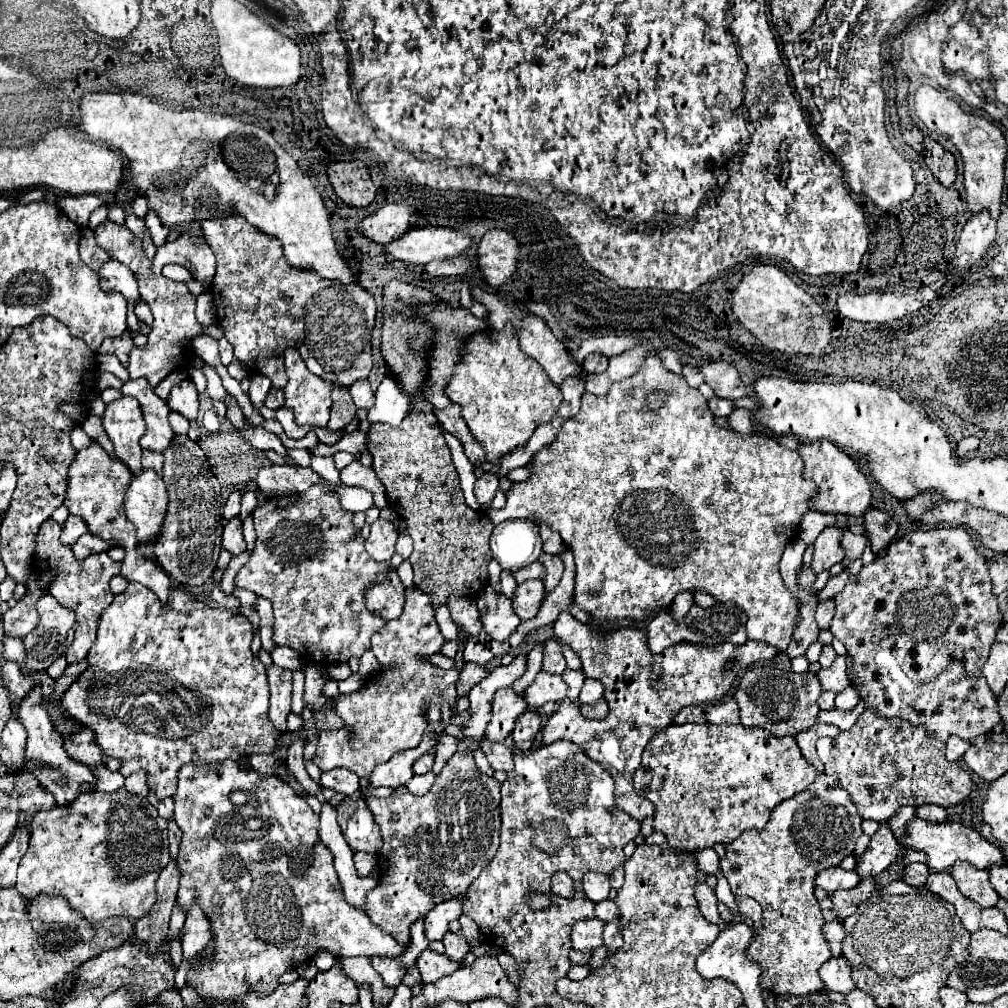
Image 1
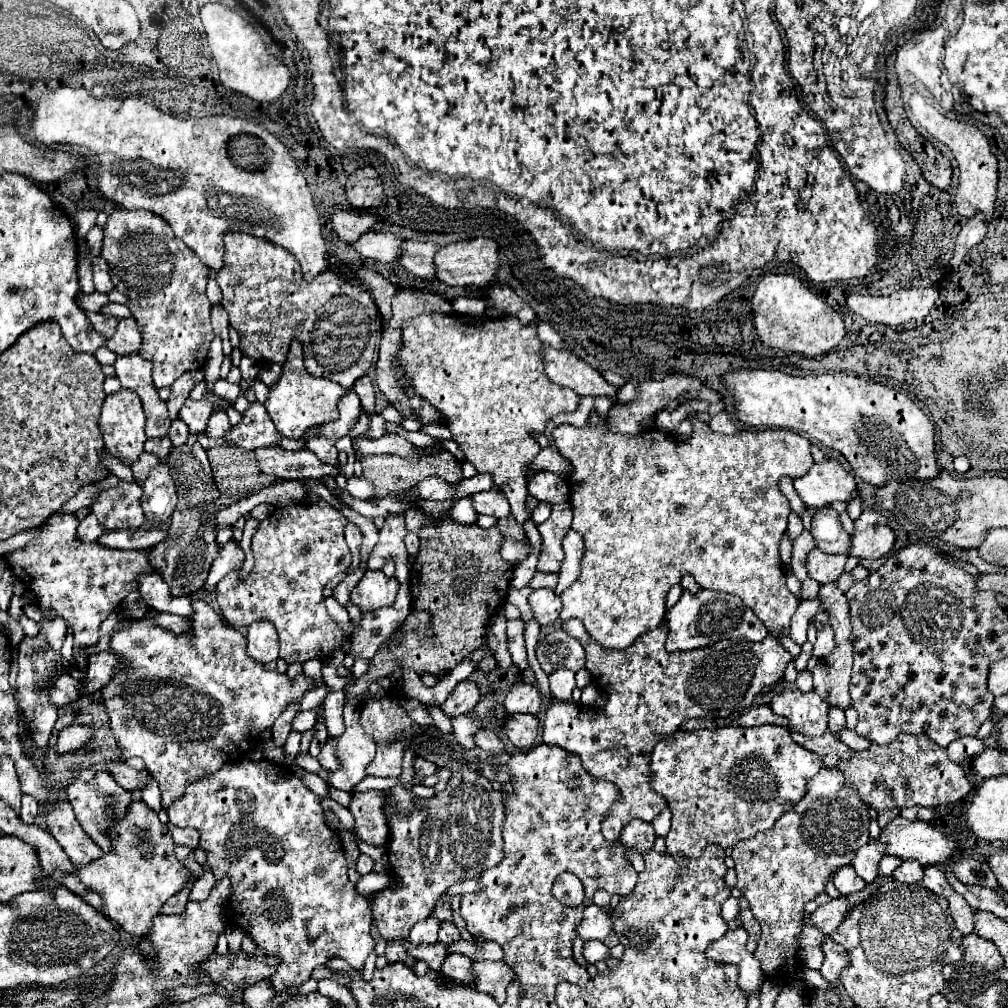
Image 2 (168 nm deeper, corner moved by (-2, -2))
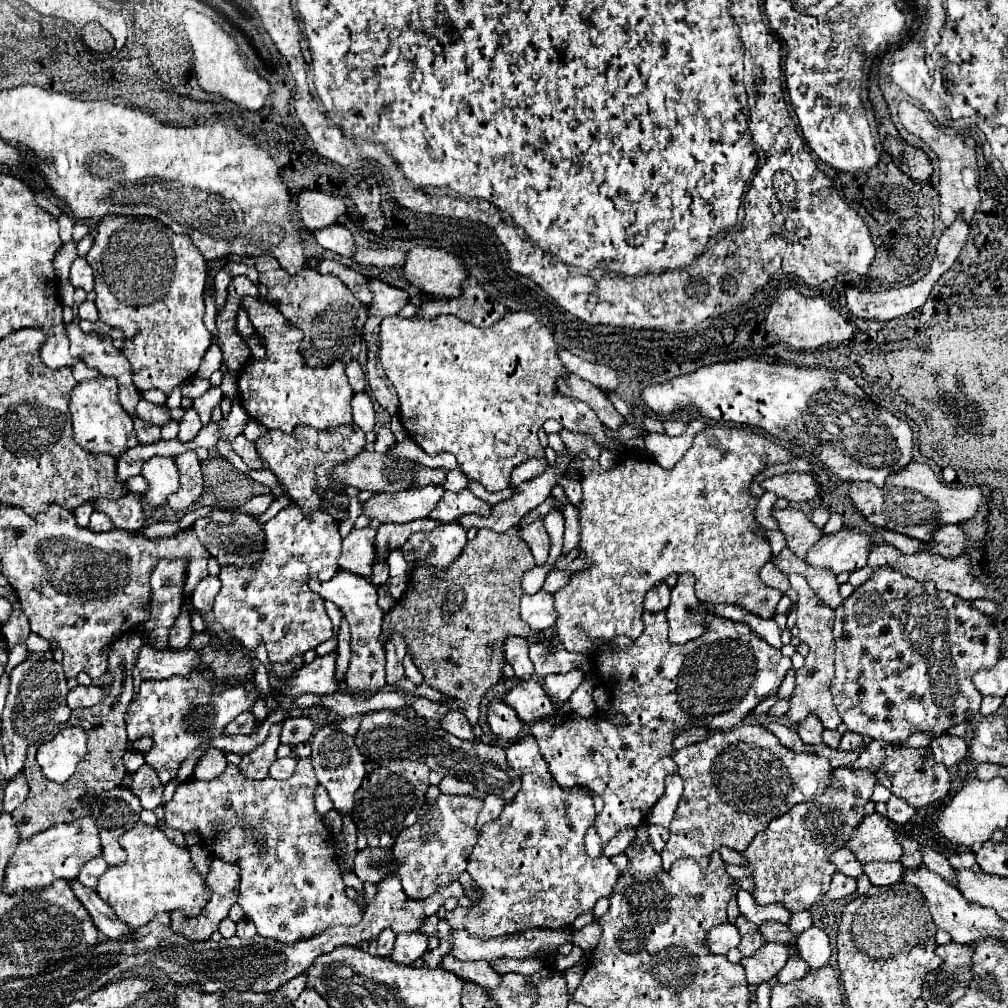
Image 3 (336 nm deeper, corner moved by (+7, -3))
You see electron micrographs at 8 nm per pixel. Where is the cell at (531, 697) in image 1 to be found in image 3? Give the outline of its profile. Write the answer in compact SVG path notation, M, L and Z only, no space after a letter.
M575 669L571 673L565 673L565 675L547 675L547 677L543 677L547 693L557 701L567 701L571 697L571 693L579 687L581 681L583 681L583 673L579 669Z

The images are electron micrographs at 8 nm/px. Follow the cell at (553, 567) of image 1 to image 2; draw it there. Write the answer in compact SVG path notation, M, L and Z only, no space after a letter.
M556 504L546 522L538 524L542 536L542 552L538 559L538 570L558 572L564 560L562 538L572 526L572 508L570 504Z

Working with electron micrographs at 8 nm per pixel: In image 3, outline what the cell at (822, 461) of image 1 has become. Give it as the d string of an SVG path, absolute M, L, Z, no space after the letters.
M785 473L765 479L761 485L777 497L789 499L791 503L811 501L821 493L821 487L815 483L815 477L809 473Z

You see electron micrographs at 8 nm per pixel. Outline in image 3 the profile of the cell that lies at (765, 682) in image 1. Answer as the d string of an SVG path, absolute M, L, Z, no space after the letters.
M807 717L807 721L797 725L797 733L803 739L803 743L807 745L821 745L821 733L823 733L823 725L819 725L819 717Z

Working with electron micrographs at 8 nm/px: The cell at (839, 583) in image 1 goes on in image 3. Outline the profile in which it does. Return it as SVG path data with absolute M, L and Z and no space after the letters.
M873 545L871 549L871 555L869 555L869 563L867 567L859 569L859 571L853 571L849 575L849 583L853 587L859 587L861 583L865 583L873 569L875 567L881 567L881 565L887 565L887 567L897 567L903 575L909 575L909 577L915 577L917 581L935 581L937 589L939 591L949 591L961 599L967 599L967 601L975 601L975 599L991 599L995 603L1003 603L1005 601L1005 595L1001 595L999 587L993 585L993 583L983 583L975 577L975 571L971 567L971 559L969 555L961 555L957 559L943 559L941 555L931 555L931 553L915 553L915 555L905 555L905 553L899 553L897 555L897 549L893 545Z

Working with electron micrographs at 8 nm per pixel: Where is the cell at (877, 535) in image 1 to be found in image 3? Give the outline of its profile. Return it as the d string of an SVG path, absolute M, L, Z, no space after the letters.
M843 527L837 533L823 535L807 553L807 563L829 567L833 573L855 571L867 565L873 537L861 527Z

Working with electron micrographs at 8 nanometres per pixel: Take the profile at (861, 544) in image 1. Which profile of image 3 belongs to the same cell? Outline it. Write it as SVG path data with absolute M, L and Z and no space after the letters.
M775 509L773 517L779 521L779 529L787 537L787 547L801 559L805 559L807 549L811 549L811 545L815 545L815 541L823 537L823 529L813 525L813 521L799 509Z

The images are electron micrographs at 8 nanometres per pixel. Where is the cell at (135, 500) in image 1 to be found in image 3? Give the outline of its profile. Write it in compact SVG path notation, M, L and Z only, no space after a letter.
M151 457L143 463L141 475L147 481L143 497L151 507L161 507L167 497L179 489L179 473L171 457Z

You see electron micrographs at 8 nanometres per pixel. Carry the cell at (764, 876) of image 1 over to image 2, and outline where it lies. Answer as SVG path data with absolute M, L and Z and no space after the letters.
M822 768L808 782L808 792L804 800L796 804L796 810L786 812L772 830L764 834L760 832L748 840L740 840L734 846L732 858L736 862L736 876L738 876L736 886L744 894L744 898L748 898L750 910L762 928L754 956L760 960L762 970L768 978L784 984L800 972L802 966L796 952L798 952L798 936L802 932L800 924L804 916L802 908L808 900L814 900L818 894L822 894L826 890L826 882L830 880L832 872L850 864L852 858L856 856L856 850L868 842L868 824L870 824L868 806L860 800L856 788L846 782L844 774L838 768Z

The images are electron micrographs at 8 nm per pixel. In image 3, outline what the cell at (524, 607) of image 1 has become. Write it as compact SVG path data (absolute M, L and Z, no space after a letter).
M539 591L535 595L523 595L521 597L521 619L533 631L543 631L551 627L557 619L557 613L553 607L553 595L545 591Z

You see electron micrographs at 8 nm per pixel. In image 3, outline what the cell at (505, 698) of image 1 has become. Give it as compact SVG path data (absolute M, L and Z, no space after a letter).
M533 679L519 681L511 691L507 691L503 701L509 707L513 707L517 711L519 719L525 723L531 723L531 721L537 721L543 717L551 717L551 715L553 715L555 723L563 721L557 715L557 709L553 707L551 699L545 695L541 683L537 683Z

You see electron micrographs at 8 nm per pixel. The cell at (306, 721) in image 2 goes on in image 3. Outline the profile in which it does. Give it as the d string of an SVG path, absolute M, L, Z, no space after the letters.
M289 717L283 721L283 731L281 731L281 743L297 745L309 741L309 737L315 731L315 723L309 717Z

